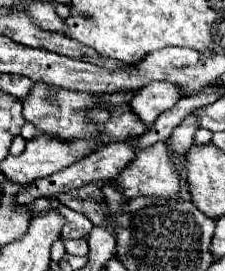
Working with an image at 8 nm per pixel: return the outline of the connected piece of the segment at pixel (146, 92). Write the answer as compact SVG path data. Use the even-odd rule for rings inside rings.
M153 81L147 87L135 91L131 99L131 107L145 125L153 125L153 121L163 111L171 109L179 99L181 99L181 89L177 89L175 85L169 85L167 81L163 83Z

